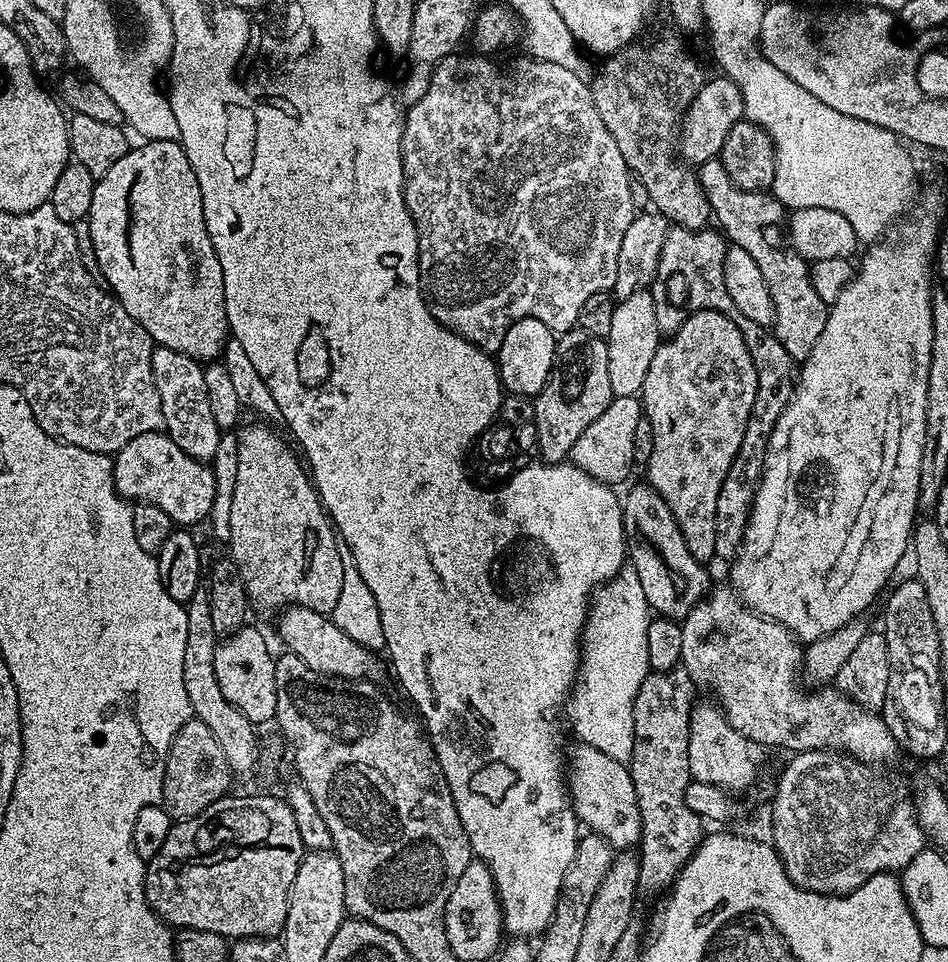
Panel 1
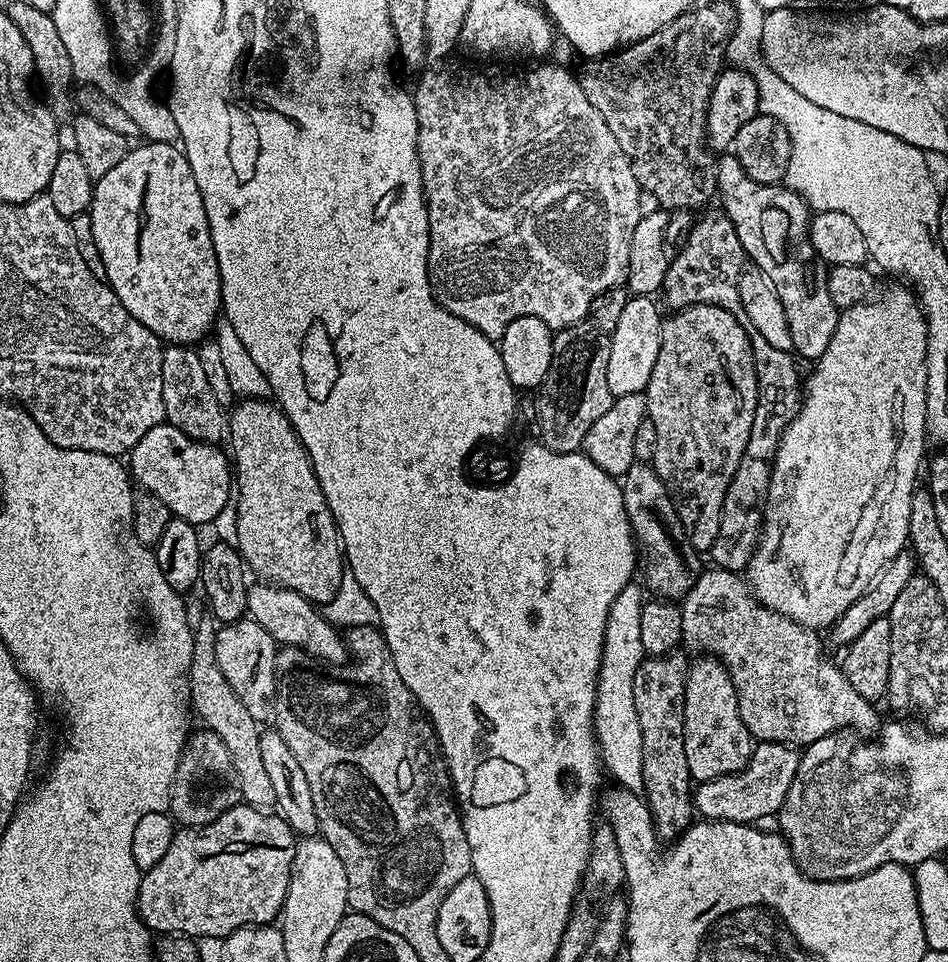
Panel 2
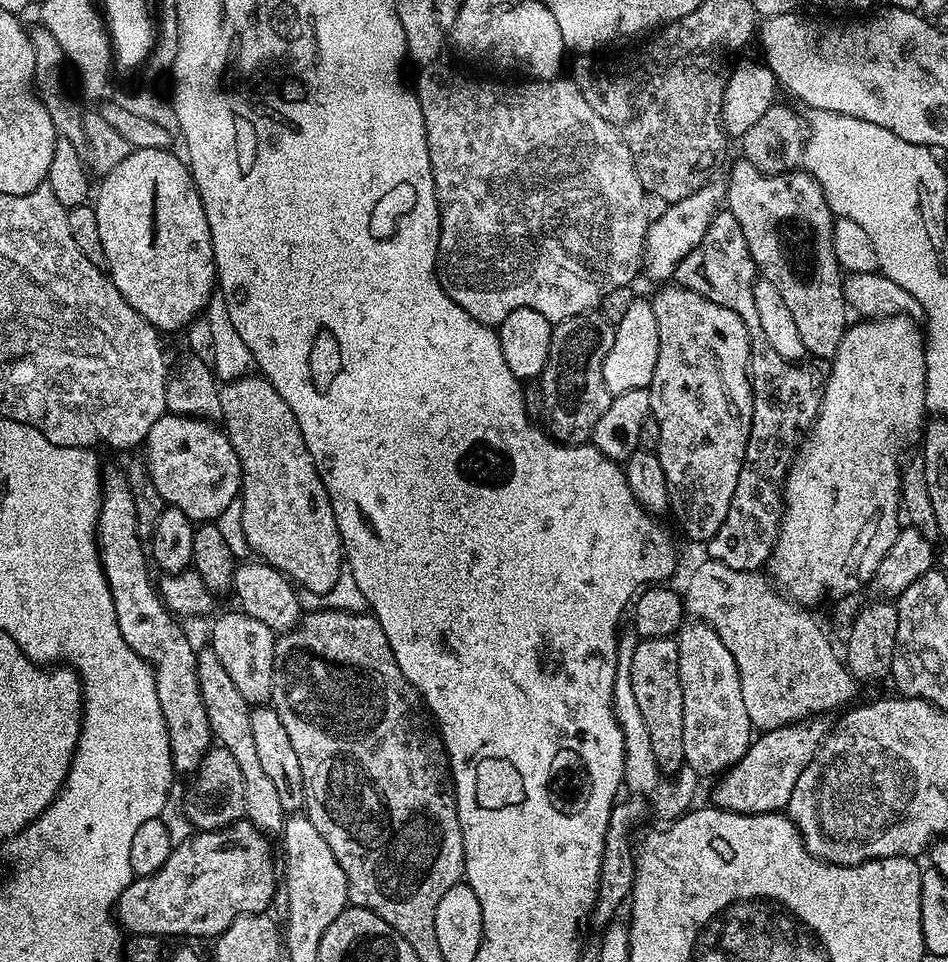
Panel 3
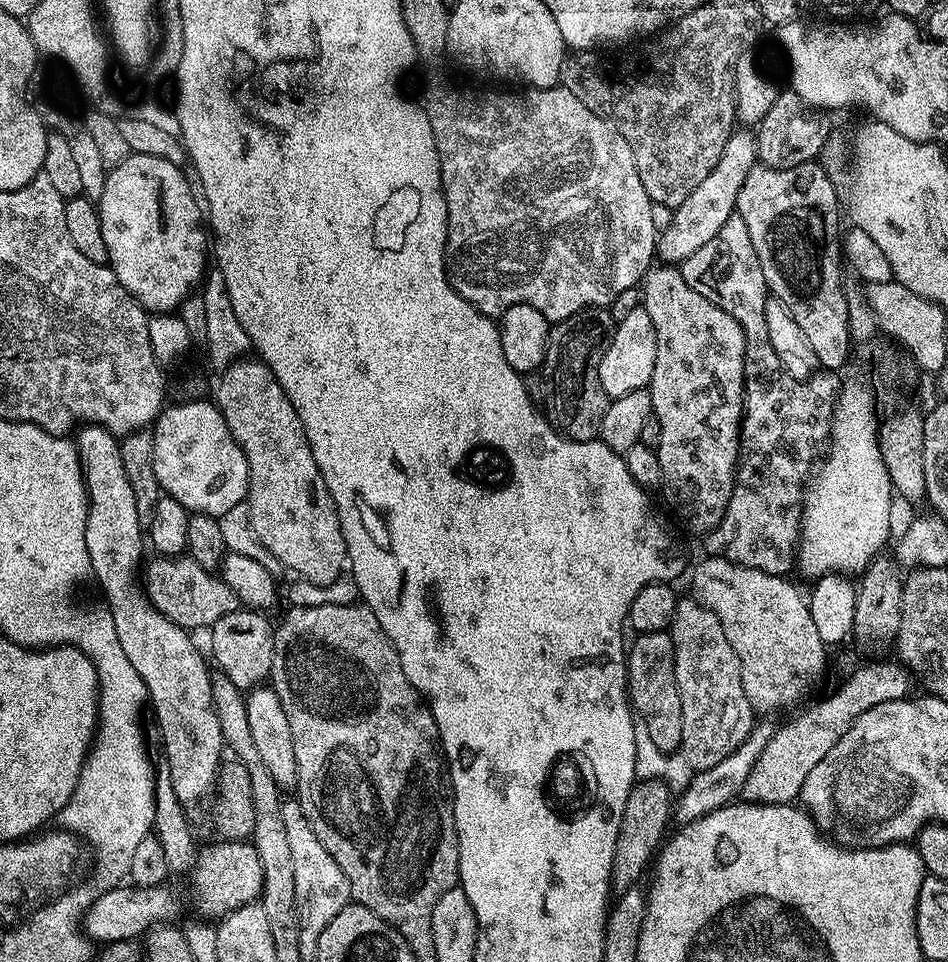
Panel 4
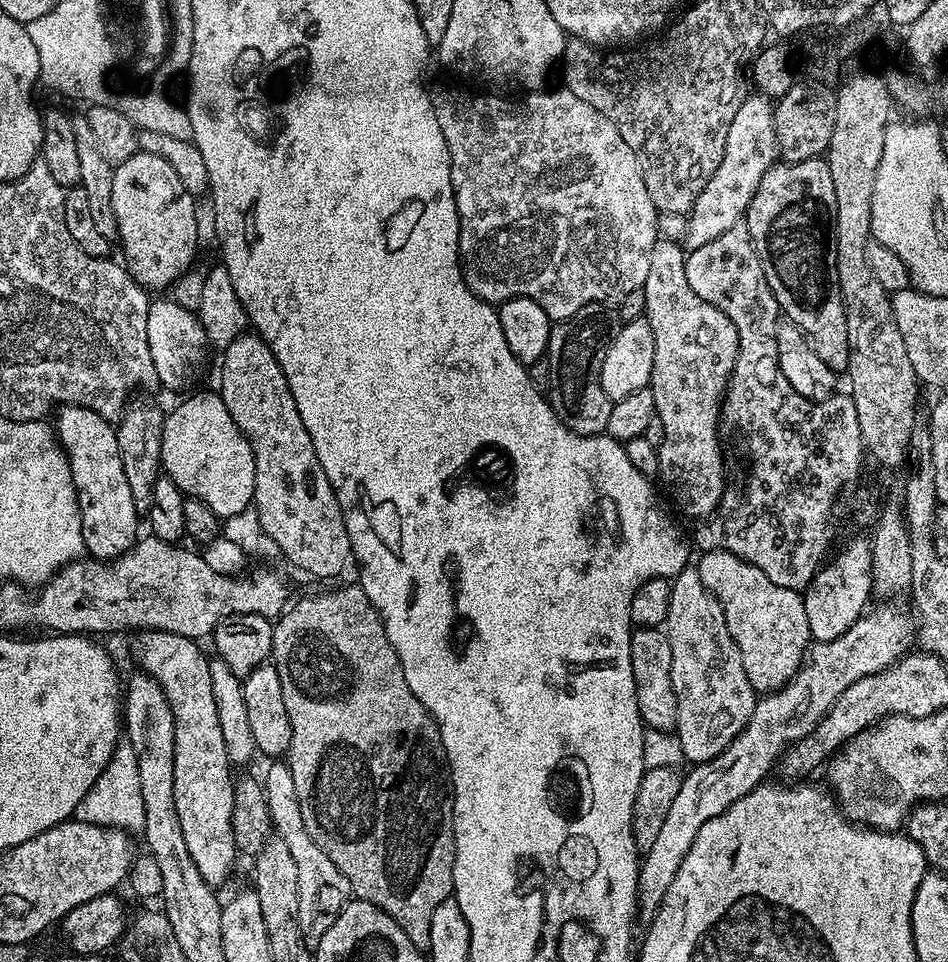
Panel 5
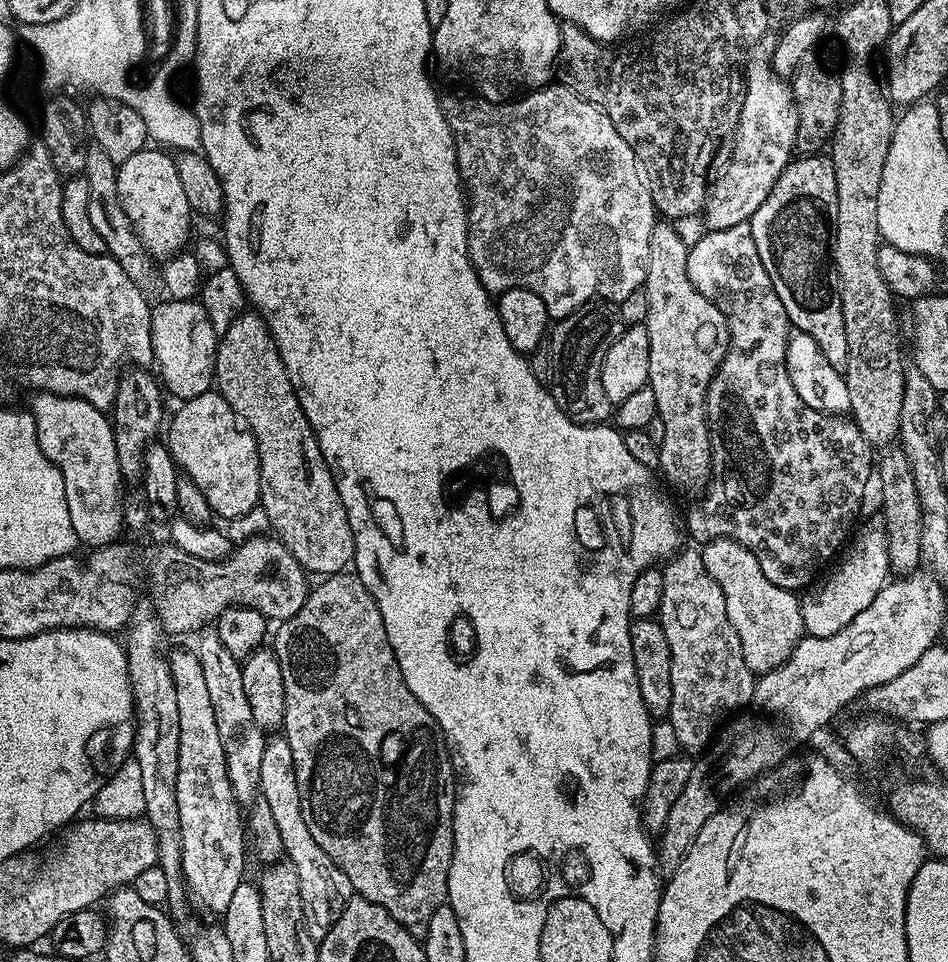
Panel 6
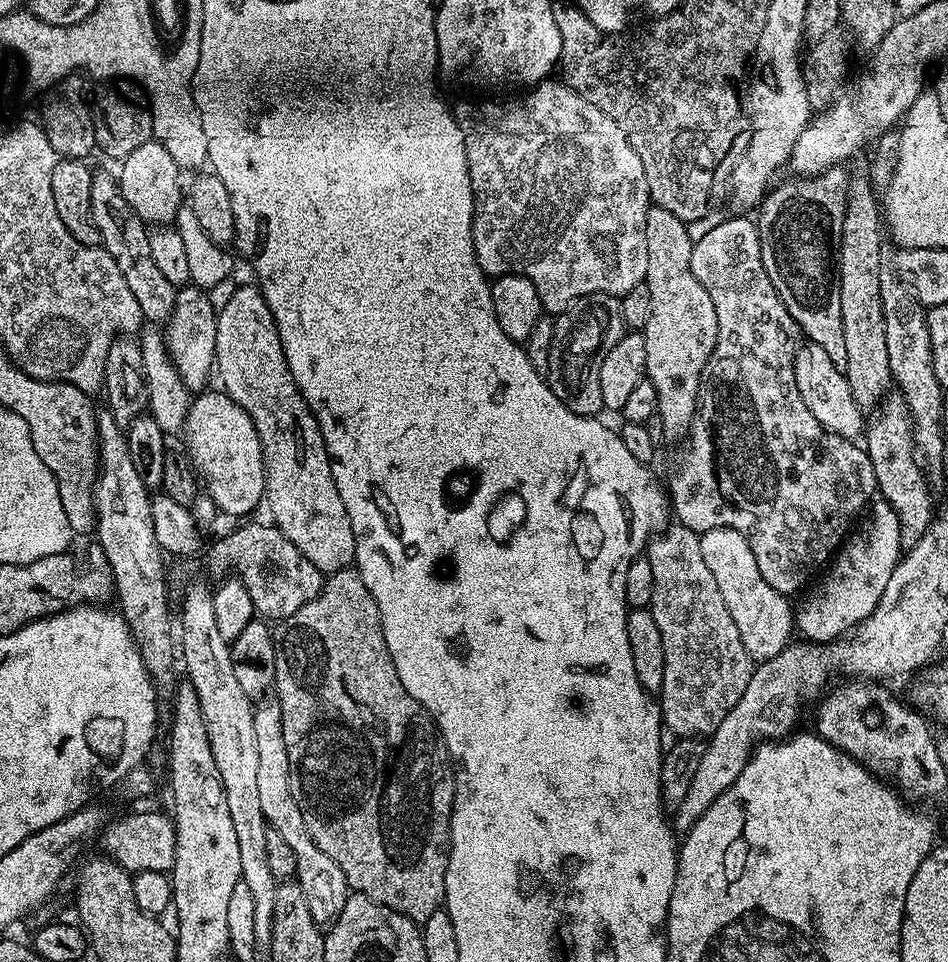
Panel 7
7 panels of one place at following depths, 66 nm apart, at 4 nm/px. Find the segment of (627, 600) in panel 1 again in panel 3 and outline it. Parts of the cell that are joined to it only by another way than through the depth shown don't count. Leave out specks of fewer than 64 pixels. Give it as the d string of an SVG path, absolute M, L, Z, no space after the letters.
M621 635L618 640L618 651L616 653L616 681L614 682L614 694L612 695L612 706L616 710L616 720L622 730L624 739L624 784L633 797L643 798L651 802L656 800L656 808L660 812L681 811L680 803L691 805L696 796L696 787L702 784L701 777L696 775L693 768L685 767L675 773L676 780L671 784L671 779L666 778L661 772L658 762L654 758L654 750L650 747L650 733L646 730L646 722L642 719L642 710L638 710L638 702L634 702L634 690L630 686L630 662L636 649L638 640L635 635Z

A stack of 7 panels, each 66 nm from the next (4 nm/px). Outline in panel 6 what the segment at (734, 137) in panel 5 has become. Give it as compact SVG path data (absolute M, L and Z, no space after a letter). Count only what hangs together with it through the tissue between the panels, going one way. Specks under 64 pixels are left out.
M769 30L748 52L744 69L744 100L740 103L736 141L728 165L715 177L708 201L702 209L703 223L711 231L749 223L758 206L766 202L766 194L774 190L774 182L778 182L782 170L792 163L797 151L796 103L789 81L781 78L774 67L777 39L777 33Z

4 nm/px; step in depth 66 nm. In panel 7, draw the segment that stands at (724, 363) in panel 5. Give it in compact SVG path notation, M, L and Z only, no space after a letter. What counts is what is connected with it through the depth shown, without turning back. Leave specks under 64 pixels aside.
M649 207L646 214L646 246L648 247L648 275L646 283L650 290L650 318L642 329L646 338L646 379L654 382L654 390L658 390L657 413L665 427L665 441L683 441L688 435L688 427L696 413L696 402L700 394L700 379L704 373L706 362L718 339L718 314L714 314L714 302L710 302L710 294L694 278L694 270L690 270L690 254L693 242L687 233L688 225L674 218L670 210Z

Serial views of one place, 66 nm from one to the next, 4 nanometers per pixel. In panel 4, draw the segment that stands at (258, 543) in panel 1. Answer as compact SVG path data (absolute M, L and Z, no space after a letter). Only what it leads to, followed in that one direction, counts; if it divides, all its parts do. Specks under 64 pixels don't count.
M241 358L219 373L214 395L230 434L246 454L248 524L257 542L269 548L274 559L297 572L294 574L299 579L330 584L342 576L348 558L334 498L326 490L306 430L278 378L274 378L263 360L248 359Z

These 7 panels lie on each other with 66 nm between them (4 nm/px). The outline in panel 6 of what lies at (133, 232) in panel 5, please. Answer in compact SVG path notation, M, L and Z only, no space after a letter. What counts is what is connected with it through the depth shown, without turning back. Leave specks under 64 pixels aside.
M146 146L138 154L130 154L130 158L121 162L116 173L118 174L120 205L122 210L126 212L126 218L134 226L144 249L153 258L164 258L169 254L181 251L187 245L184 243L188 240L188 227L191 226L192 220L194 221L194 213L192 207L186 202L186 193L182 191L182 178L176 169L175 159L159 147Z

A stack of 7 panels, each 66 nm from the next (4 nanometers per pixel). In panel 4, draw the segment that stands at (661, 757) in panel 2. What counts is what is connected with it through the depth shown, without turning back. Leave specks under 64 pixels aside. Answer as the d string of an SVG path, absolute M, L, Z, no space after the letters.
M671 631L662 632L641 632L635 637L636 641L631 641L630 647L627 649L628 654L628 698L632 702L635 715L642 722L646 722L646 730L650 730L650 734L654 738L655 744L662 749L663 752L675 752L682 742L682 694L678 694L678 682L674 678L674 642L672 641Z

